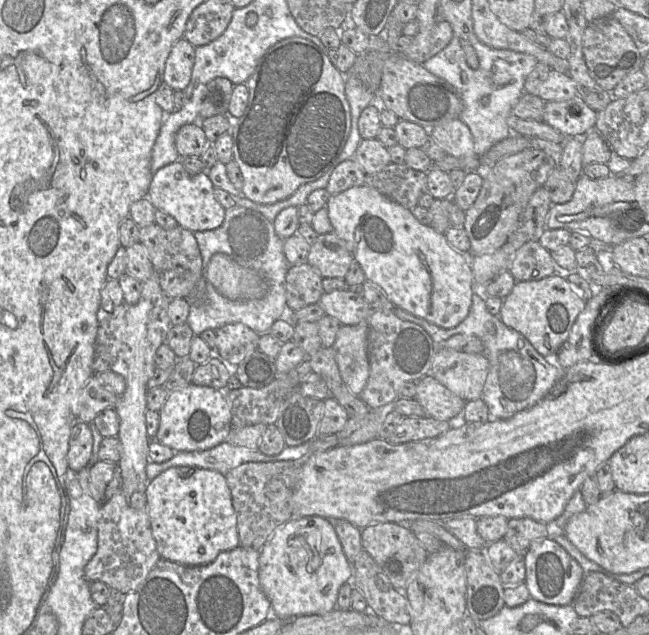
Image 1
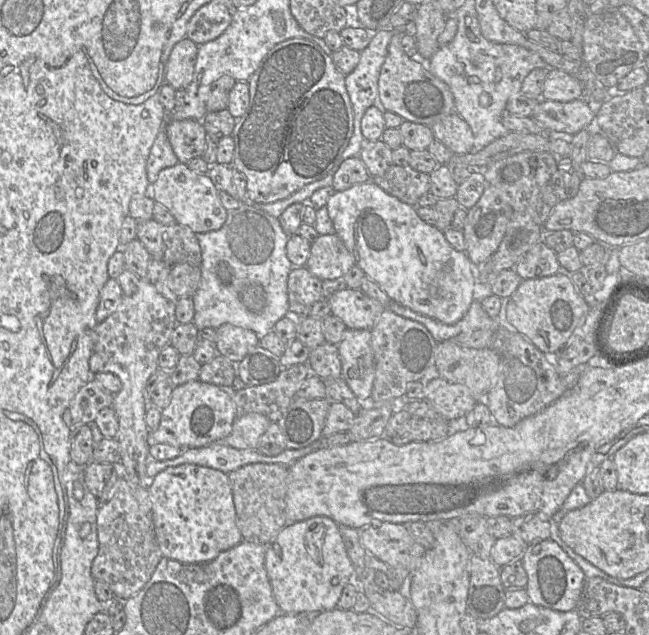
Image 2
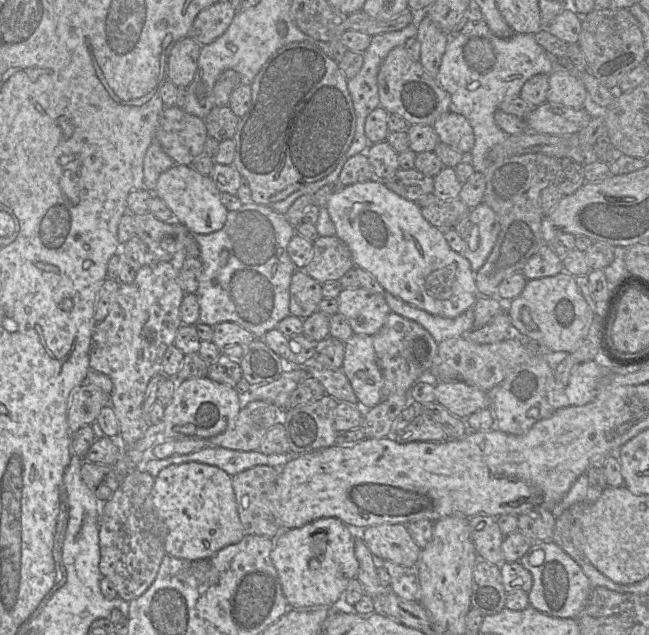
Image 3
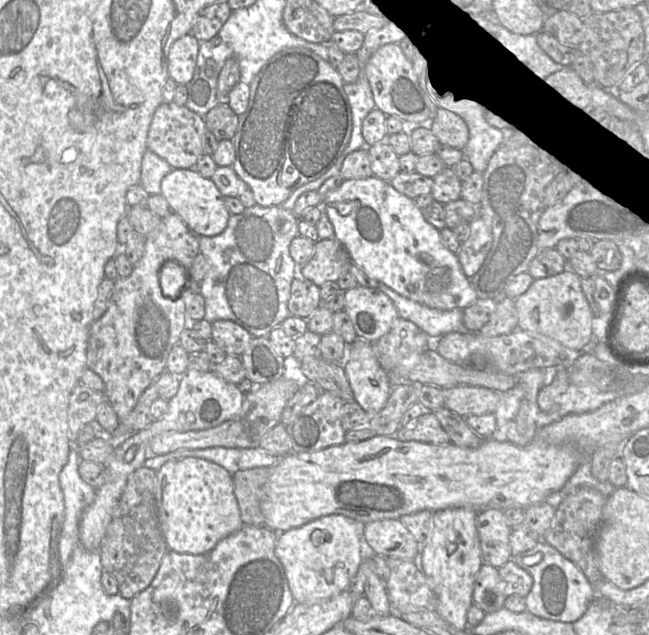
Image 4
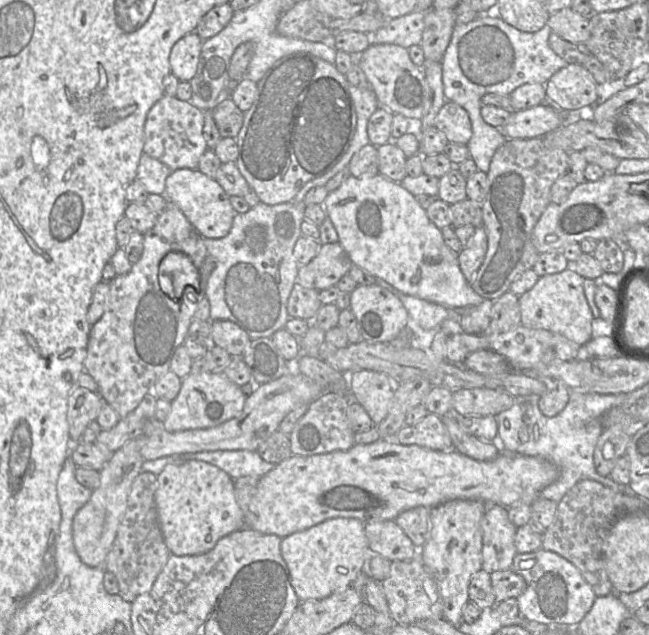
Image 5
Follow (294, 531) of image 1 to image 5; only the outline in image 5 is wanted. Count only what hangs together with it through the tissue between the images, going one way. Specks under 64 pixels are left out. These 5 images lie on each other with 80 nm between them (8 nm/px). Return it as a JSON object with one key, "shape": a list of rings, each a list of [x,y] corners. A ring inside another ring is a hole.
{"shape":[[[336,517],[327,519],[302,531],[294,532],[281,539],[280,550],[287,564],[291,585],[300,602],[318,600],[349,588],[358,573],[367,567],[368,540],[364,523],[355,518]]]}

